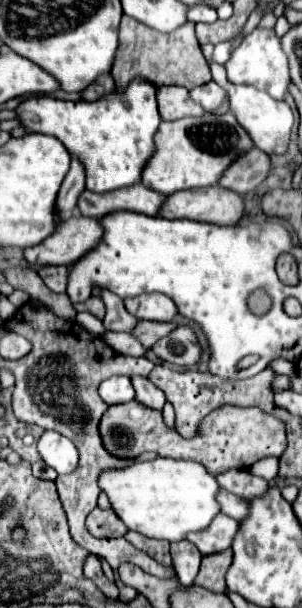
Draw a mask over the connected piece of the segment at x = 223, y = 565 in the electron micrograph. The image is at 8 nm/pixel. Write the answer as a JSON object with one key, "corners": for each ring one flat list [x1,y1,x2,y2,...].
{"corners":[[231,548,223,550,223,552,217,552,217,554,209,554,209,556,203,556,203,562,201,562,201,570,195,578,195,584,203,586,203,588,209,588,211,592,225,592,225,574,231,566,231,560,233,560,233,552]]}

